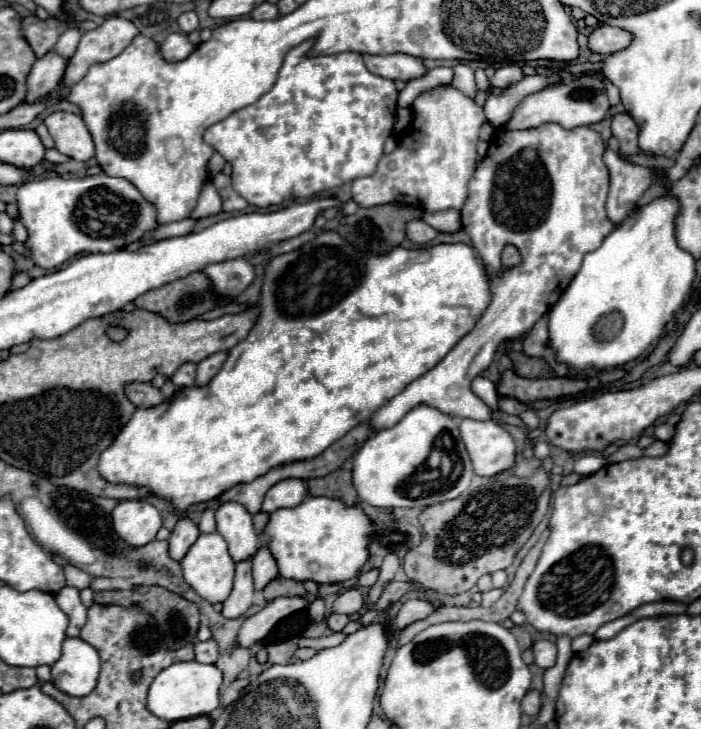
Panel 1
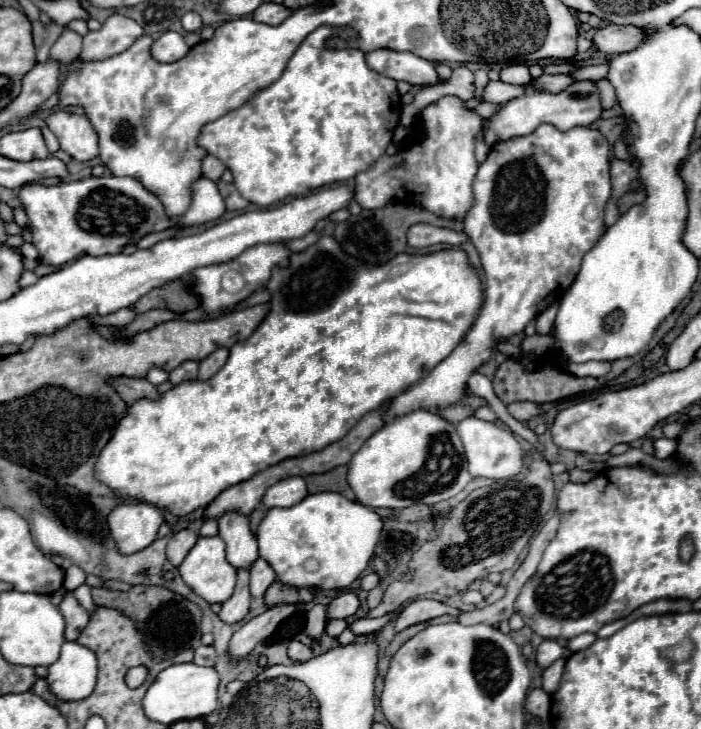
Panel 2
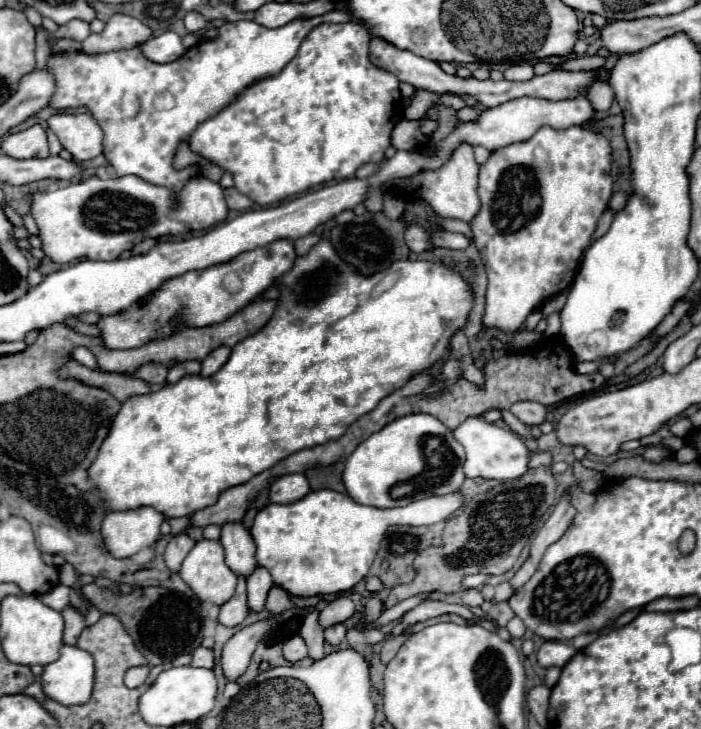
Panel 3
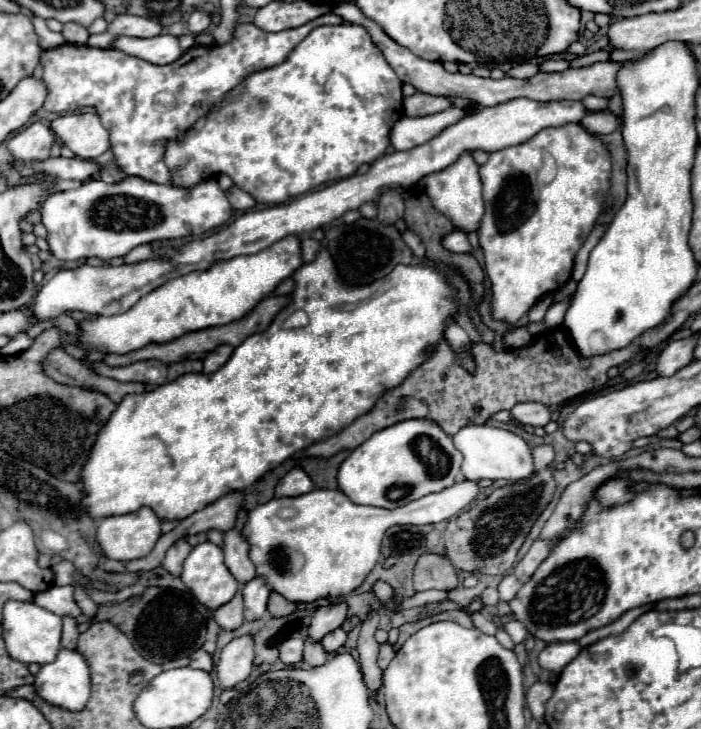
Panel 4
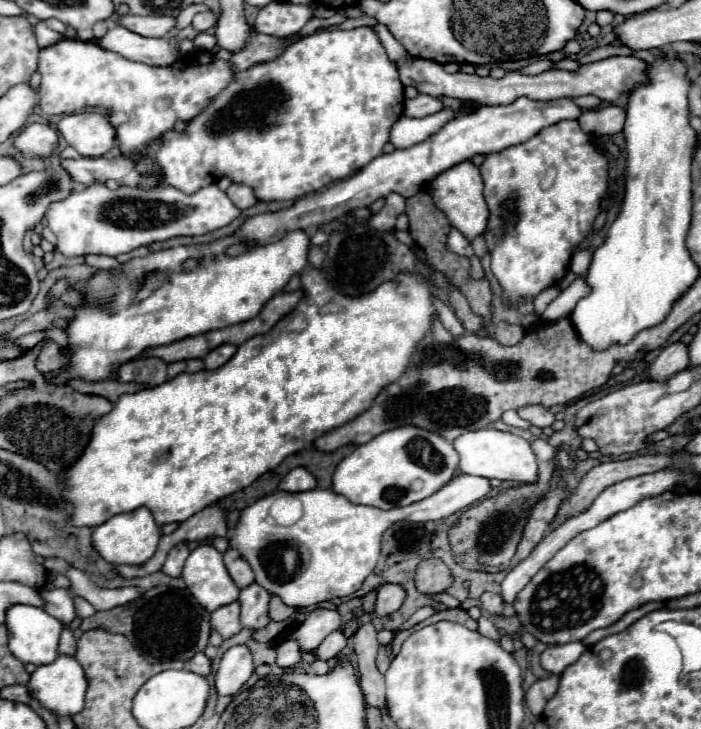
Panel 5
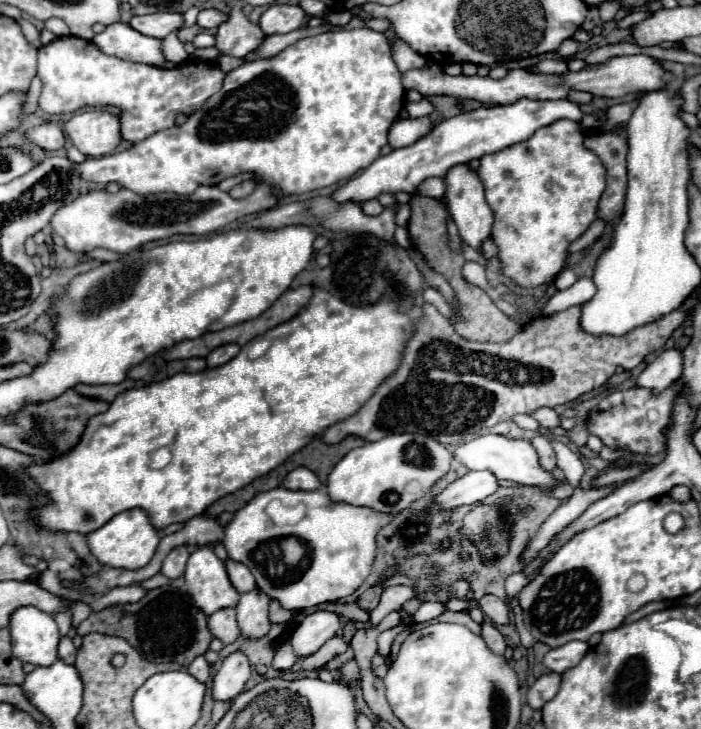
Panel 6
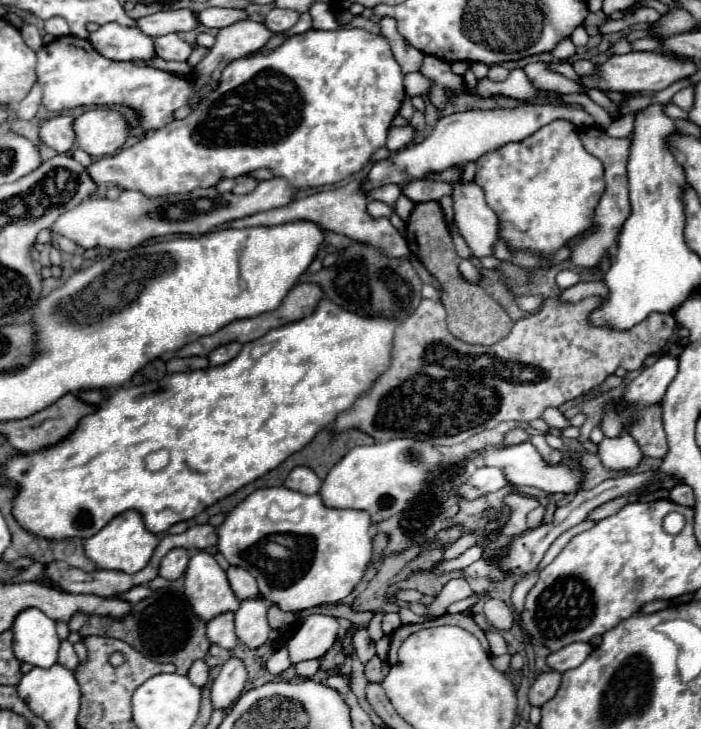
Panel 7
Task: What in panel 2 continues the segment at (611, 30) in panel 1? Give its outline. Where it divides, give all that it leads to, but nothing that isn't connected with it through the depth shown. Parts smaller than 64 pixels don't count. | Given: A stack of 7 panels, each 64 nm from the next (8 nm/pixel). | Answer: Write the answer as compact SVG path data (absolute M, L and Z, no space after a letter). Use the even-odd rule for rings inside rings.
M604 24L594 34L594 44L600 52L608 56L624 54L636 50L642 42L646 42L648 30L640 26L618 26L618 24Z

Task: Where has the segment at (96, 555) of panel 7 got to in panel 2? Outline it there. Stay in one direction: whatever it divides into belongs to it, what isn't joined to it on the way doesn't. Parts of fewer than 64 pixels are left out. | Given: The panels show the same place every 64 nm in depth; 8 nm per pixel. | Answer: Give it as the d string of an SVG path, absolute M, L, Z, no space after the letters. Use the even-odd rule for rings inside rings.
M126 502L108 514L108 530L122 554L136 554L150 546L164 522L162 512L144 502Z

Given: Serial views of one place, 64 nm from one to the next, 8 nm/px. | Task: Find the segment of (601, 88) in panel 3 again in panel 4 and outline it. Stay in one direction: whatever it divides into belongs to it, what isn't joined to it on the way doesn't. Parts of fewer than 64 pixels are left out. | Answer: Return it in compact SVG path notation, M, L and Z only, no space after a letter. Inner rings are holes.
M586 96L584 100L582 100L582 104L590 110L590 112L596 112L596 110L604 110L606 106L608 106L608 100L606 98L600 98L600 96Z

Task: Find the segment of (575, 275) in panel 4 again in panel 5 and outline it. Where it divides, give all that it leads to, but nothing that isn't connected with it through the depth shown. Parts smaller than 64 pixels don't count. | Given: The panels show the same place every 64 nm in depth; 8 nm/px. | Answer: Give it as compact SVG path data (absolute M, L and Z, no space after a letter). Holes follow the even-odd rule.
M588 250L578 252L578 254L572 258L572 262L570 262L570 270L572 270L574 274L578 274L578 276L586 276L588 266L590 266L590 258L592 258L592 254L590 254Z

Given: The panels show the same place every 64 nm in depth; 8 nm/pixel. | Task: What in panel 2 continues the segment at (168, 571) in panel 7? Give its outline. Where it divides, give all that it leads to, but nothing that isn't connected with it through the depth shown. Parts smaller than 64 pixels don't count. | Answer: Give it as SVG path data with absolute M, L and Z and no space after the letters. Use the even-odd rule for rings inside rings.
M180 530L176 534L172 534L168 548L166 548L166 558L172 566L180 566L182 560L186 558L186 554L190 552L190 548L196 544L196 536L190 530Z

